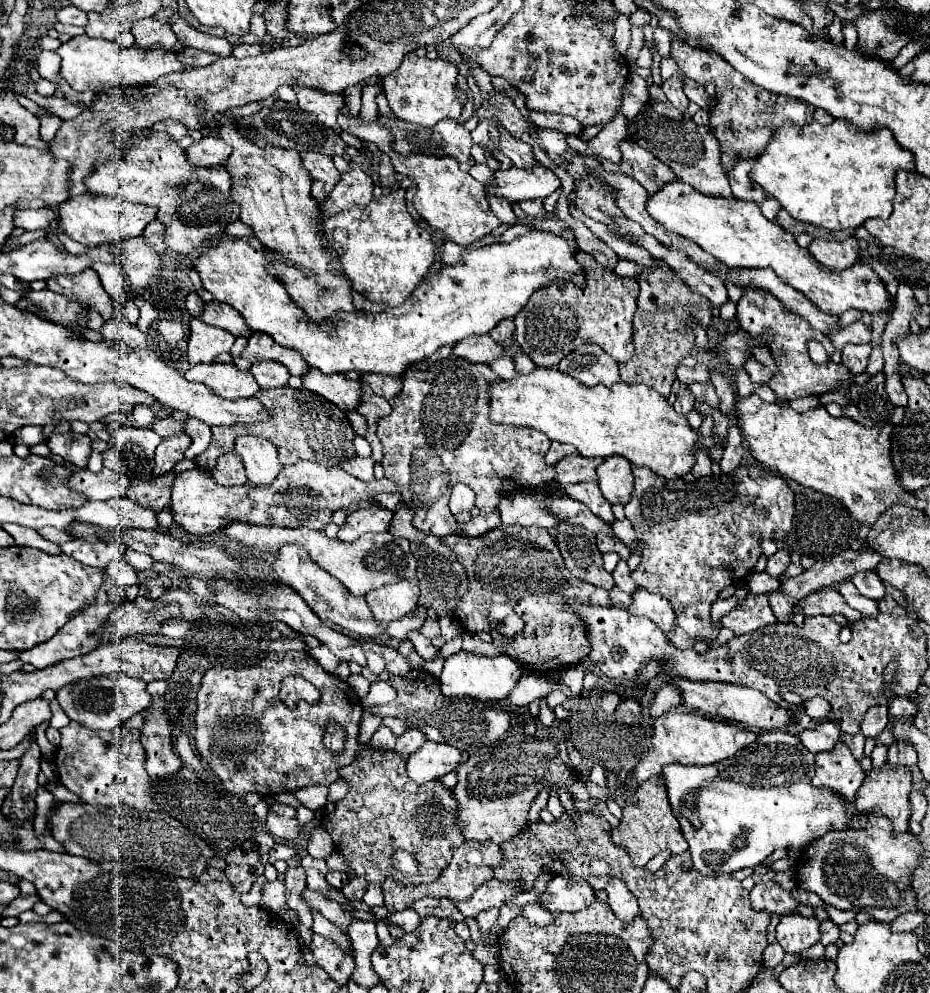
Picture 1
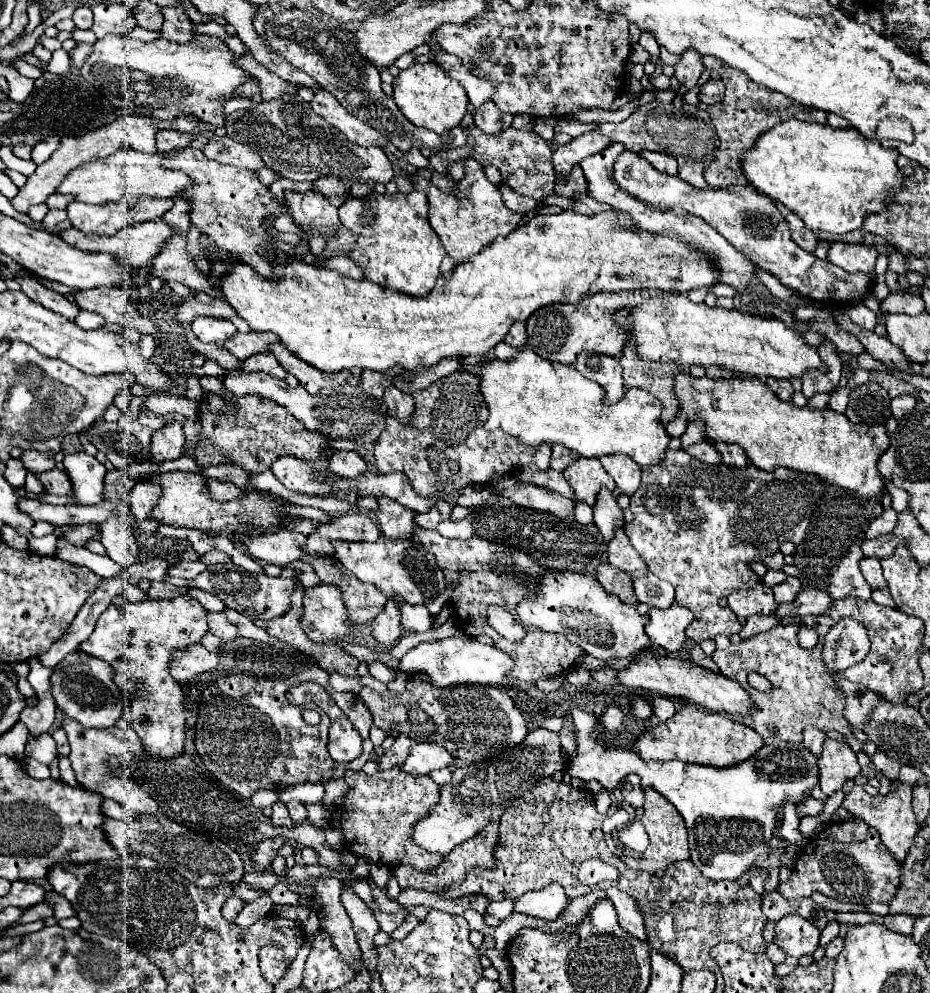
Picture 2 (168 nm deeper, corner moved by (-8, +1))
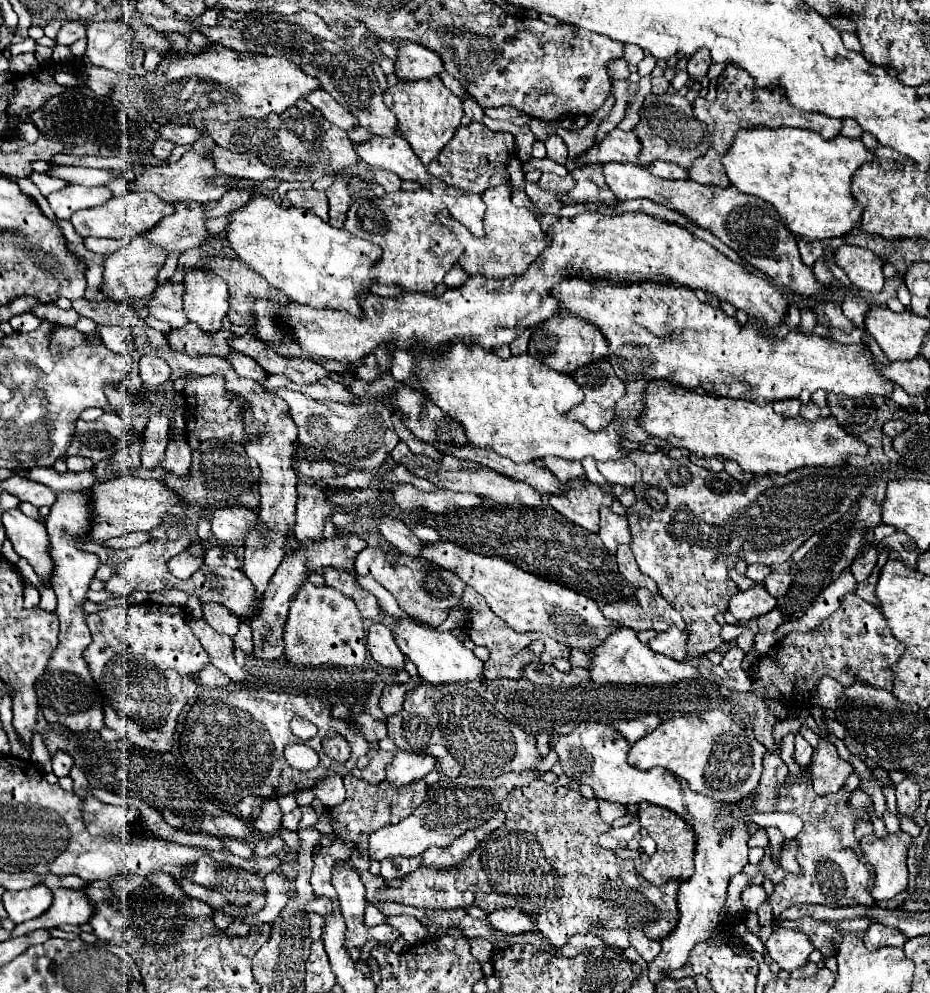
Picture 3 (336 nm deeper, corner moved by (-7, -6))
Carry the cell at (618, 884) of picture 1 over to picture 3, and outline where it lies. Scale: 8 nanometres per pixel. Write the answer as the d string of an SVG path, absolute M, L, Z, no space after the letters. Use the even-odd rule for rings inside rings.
M629 929L629 941L631 941L631 947L635 947L647 963L653 961L655 955L661 951L661 945L657 941L647 939L645 933L639 931L639 929Z

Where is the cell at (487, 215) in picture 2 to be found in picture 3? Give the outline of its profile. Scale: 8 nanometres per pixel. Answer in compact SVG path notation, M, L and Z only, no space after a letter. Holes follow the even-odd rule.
M509 185L489 187L481 193L481 199L487 205L487 211L483 217L483 227L485 227L483 237L471 235L471 231L467 231L467 227L461 225L459 221L455 221L451 215L439 213L439 221L445 227L449 227L457 235L457 239L463 243L465 251L457 263L469 275L485 275L485 277L495 277L495 279L525 273L527 265L531 265L539 257L543 247L547 245L547 239L541 231L537 215L527 211L525 207L515 207L511 203Z

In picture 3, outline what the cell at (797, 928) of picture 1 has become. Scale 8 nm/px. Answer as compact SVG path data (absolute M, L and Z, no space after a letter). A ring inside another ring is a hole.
M783 927L771 933L765 947L769 951L769 957L777 961L779 967L785 971L793 971L801 967L815 949L811 945L811 939L805 933L783 929Z

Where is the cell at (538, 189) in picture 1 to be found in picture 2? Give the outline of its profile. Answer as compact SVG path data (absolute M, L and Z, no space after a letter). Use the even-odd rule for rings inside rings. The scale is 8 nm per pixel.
M588 132L588 134L576 136L576 138L572 138L570 144L558 146L554 150L554 170L558 174L568 174L586 156L604 150L612 142L614 142L612 138L606 138L600 132Z

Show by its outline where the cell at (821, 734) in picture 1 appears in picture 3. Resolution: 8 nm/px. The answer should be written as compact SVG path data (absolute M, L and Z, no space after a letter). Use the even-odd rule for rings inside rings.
M801 733L795 735L795 761L803 767L803 765L809 765L811 763L811 757L813 757L813 747L803 739Z

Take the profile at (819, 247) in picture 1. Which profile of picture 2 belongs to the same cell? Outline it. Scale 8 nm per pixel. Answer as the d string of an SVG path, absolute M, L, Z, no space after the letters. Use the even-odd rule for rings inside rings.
M832 242L828 252L828 262L846 270L846 272L864 272L874 274L876 262L876 248L866 244L846 244L846 242Z

